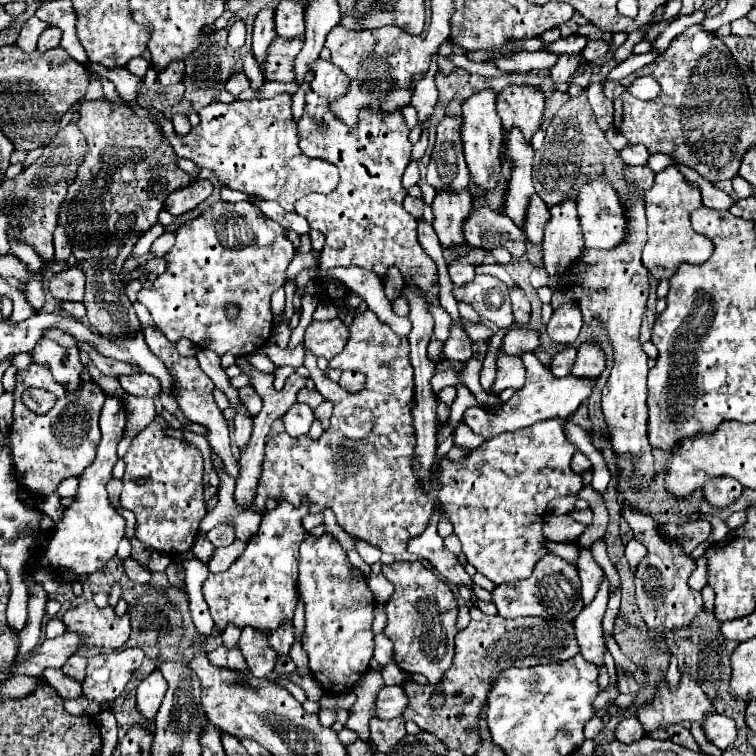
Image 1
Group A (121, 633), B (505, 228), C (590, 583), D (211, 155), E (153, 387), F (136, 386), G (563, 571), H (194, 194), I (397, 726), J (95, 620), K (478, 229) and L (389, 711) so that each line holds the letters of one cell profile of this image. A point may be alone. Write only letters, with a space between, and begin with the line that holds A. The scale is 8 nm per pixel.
A J
B K
C
D
E F
G
H
I
L

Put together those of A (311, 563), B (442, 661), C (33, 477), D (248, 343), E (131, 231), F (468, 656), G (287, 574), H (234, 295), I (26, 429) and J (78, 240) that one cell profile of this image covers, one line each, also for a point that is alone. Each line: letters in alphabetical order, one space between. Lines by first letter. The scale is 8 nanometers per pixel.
A
B
C I
D H
E J
F
G

